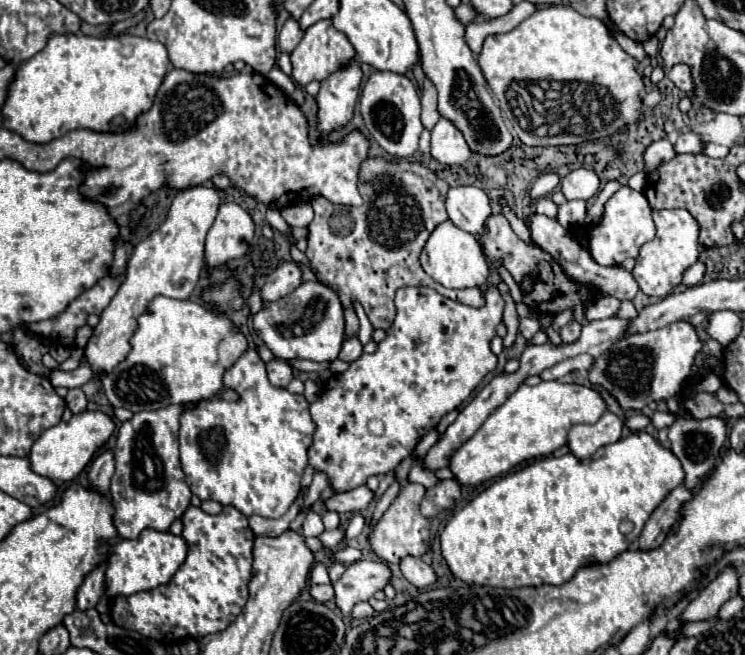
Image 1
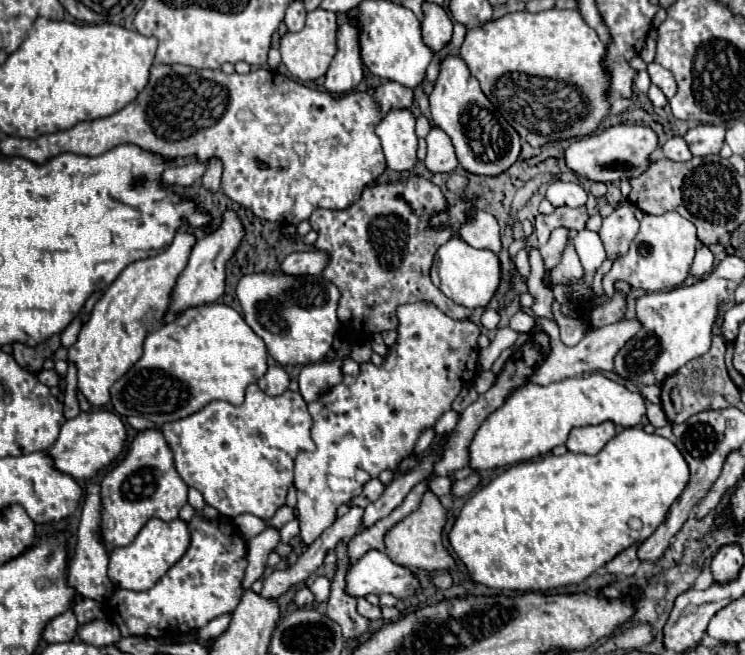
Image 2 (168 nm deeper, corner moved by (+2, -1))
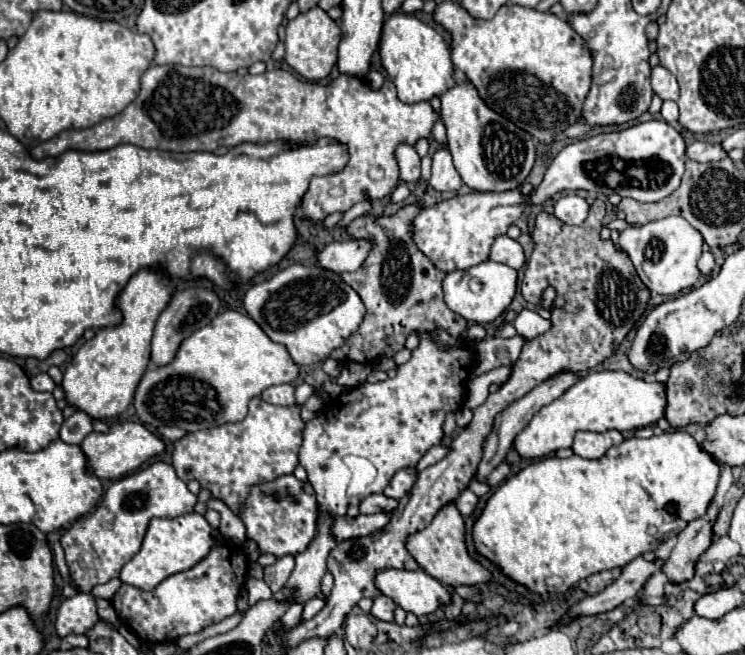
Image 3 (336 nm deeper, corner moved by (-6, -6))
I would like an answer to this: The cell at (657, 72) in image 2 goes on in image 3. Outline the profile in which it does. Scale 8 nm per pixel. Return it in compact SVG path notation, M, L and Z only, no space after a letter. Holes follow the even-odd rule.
M663 66L653 68L651 86L653 86L653 92L661 100L679 100L679 84L677 84L675 76L667 68L663 68Z

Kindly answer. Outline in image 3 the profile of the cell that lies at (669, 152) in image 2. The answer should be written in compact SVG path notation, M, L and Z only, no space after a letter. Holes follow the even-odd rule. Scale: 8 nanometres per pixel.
M693 142L687 146L687 156L697 162L719 162L727 158L727 152L723 150L721 144L711 144L711 142Z

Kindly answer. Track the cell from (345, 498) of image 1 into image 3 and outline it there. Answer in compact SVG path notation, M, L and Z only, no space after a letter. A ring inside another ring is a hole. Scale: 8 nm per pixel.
M411 466L411 468L401 468L395 476L393 476L393 480L389 482L389 486L385 488L385 496L391 496L391 498L395 498L395 500L399 500L401 496L405 496L409 490L411 490L411 486L415 484L415 480L417 480L417 470L415 470L415 466Z

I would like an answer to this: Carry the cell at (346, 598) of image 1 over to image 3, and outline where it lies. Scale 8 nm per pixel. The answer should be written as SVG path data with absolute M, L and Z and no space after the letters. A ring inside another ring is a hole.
M385 570L385 572L377 574L375 584L385 596L393 598L395 604L399 604L405 612L413 612L415 616L427 616L427 614L435 612L439 606L451 602L451 592L439 580L429 576L425 570L415 570L415 572L409 572L409 570Z

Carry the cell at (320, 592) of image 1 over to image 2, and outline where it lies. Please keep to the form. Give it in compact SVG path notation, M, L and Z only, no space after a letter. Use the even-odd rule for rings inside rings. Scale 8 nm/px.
M301 587L297 593L295 593L295 603L299 607L309 607L315 603L315 595L309 591L309 587Z

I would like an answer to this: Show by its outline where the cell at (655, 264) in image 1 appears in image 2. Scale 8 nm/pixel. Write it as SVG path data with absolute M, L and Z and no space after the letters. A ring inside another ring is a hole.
M667 211L663 215L645 215L641 219L637 239L631 243L631 249L625 259L615 261L611 271L603 277L605 289L611 289L615 281L625 281L631 287L643 291L667 291L679 287L689 275L697 241L699 239L693 223L689 223L677 211Z

